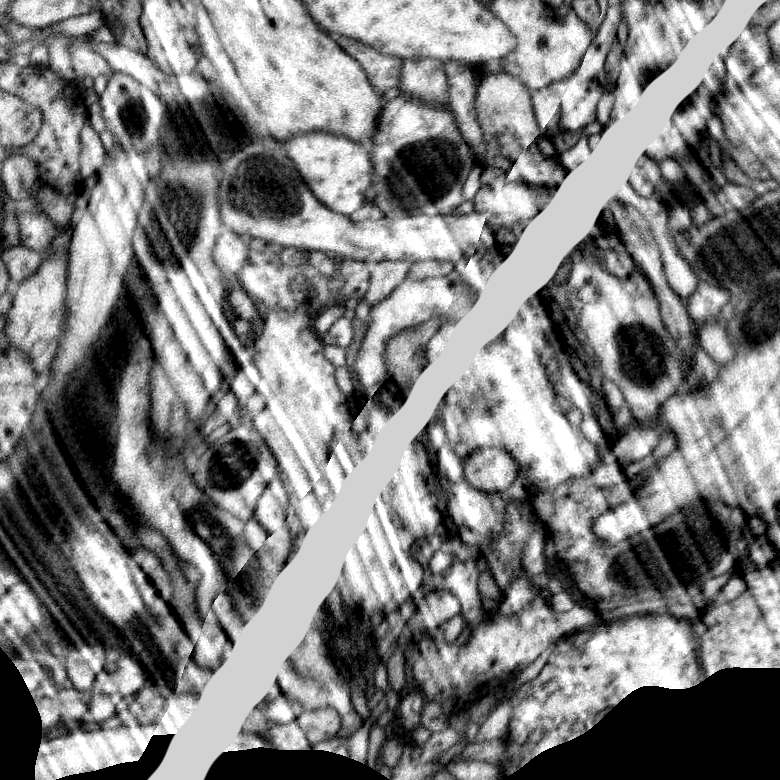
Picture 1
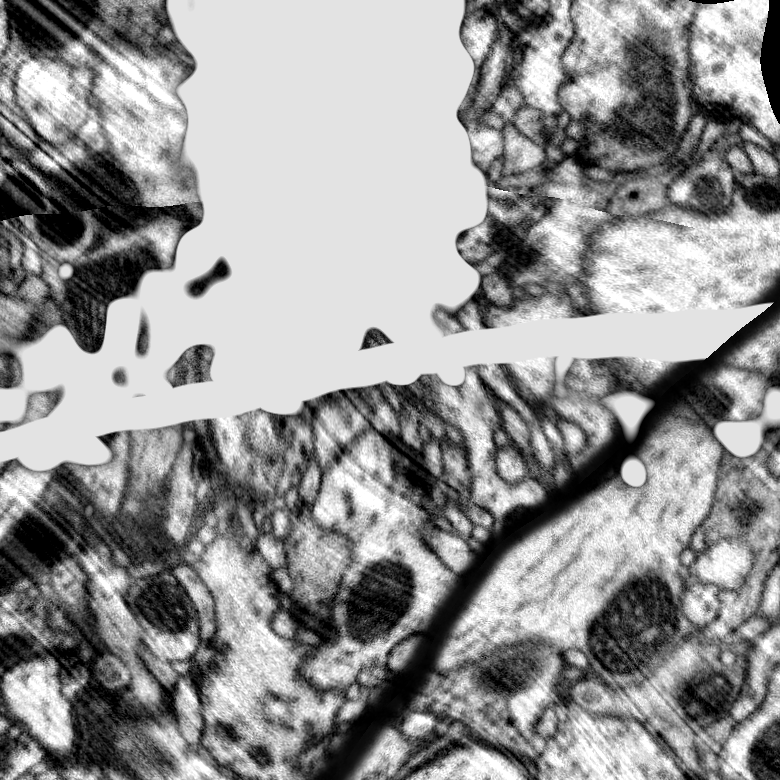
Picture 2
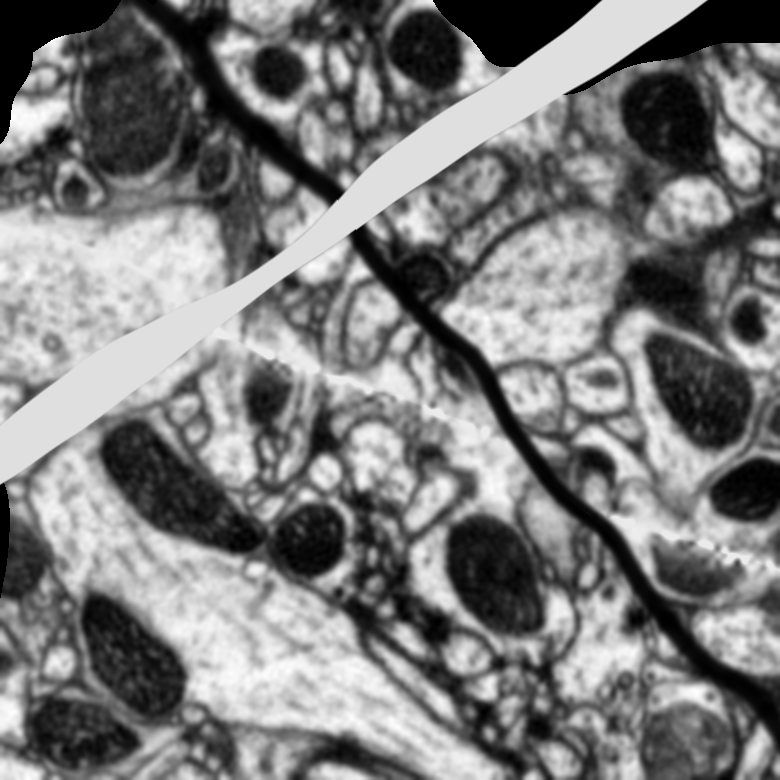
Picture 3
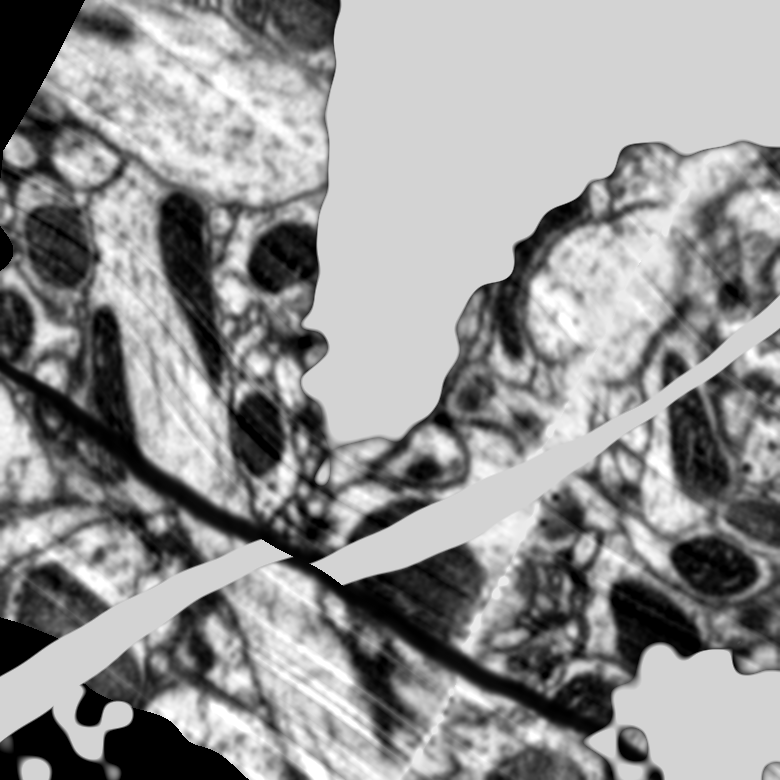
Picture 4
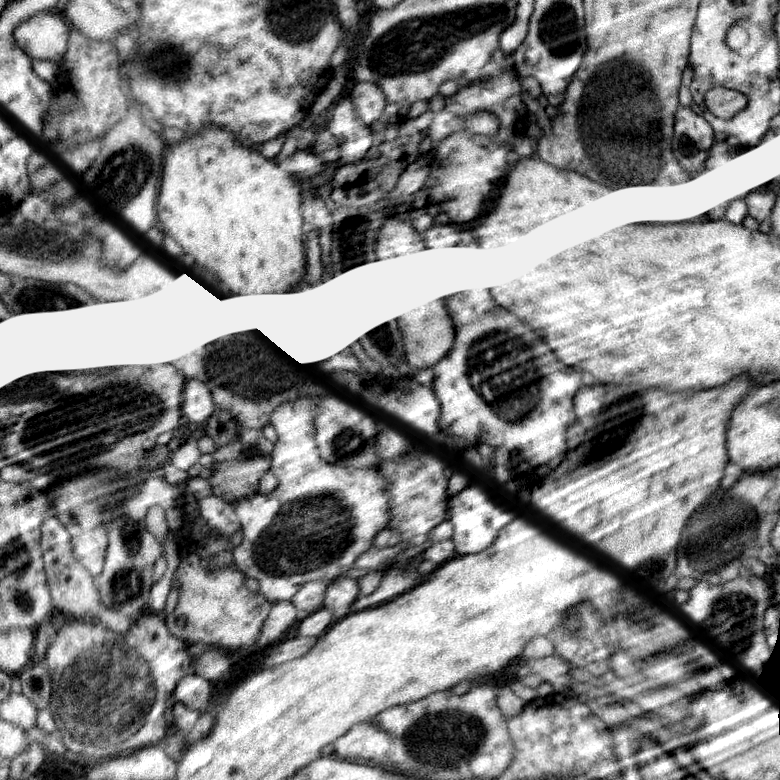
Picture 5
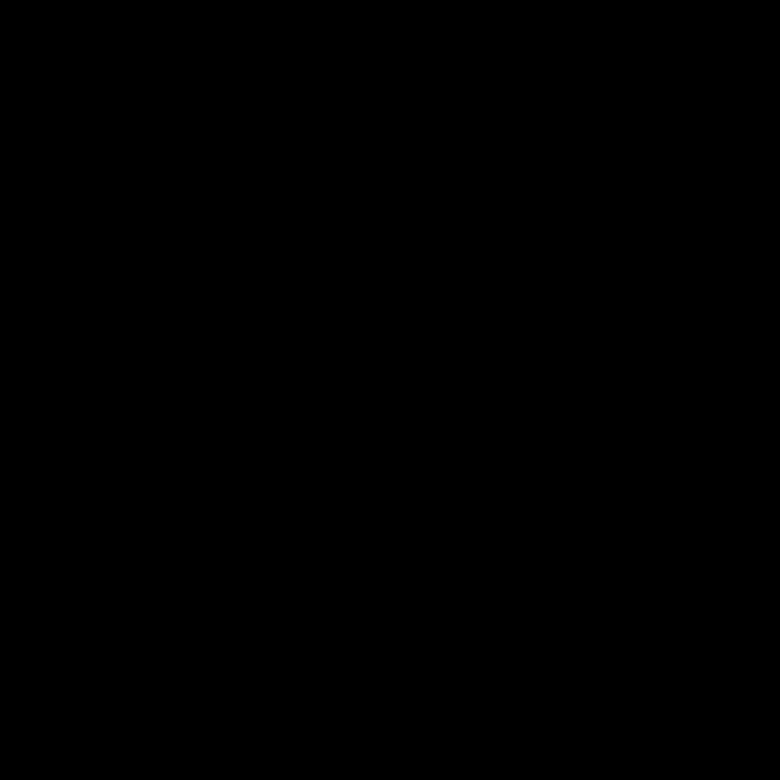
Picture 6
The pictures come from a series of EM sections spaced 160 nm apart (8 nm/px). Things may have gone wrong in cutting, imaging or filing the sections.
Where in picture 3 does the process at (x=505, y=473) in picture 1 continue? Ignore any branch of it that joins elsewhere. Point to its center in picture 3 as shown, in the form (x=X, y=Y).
(x=462, y=655)

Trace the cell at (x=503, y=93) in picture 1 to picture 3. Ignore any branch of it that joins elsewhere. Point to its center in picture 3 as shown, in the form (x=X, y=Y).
(x=375, y=306)

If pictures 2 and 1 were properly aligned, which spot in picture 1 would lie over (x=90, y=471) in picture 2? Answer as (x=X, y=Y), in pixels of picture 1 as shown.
(x=123, y=368)

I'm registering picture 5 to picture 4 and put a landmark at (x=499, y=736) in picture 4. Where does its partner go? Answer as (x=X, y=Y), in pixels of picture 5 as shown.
(x=168, y=647)

